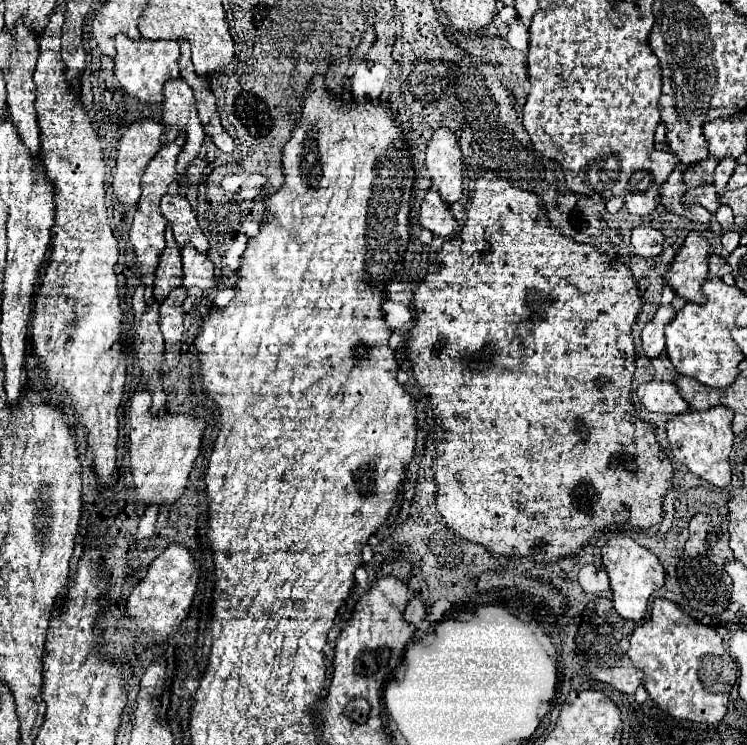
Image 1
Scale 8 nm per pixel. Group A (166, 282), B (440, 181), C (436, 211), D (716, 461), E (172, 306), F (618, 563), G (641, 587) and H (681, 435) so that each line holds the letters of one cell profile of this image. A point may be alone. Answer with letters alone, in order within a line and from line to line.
A
B
C
D H
E
F G

